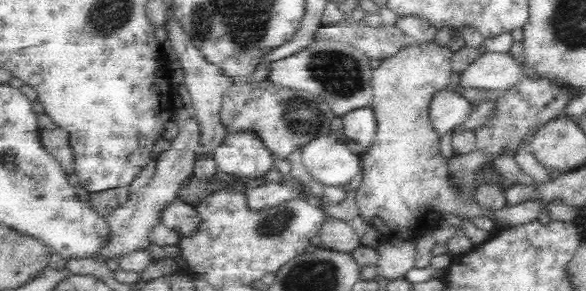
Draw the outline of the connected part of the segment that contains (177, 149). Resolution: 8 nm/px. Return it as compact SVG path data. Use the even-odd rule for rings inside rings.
M191 116L184 127L179 130L178 136L168 143L169 147L157 157L152 178L145 185L134 188L122 206L113 208L105 215L106 238L104 238L100 248L91 254L95 260L106 264L106 262L118 260L126 254L145 250L151 245L150 232L158 224L162 224L162 214L174 200L179 198L178 190L193 171L194 149L198 144L198 135L198 125Z

